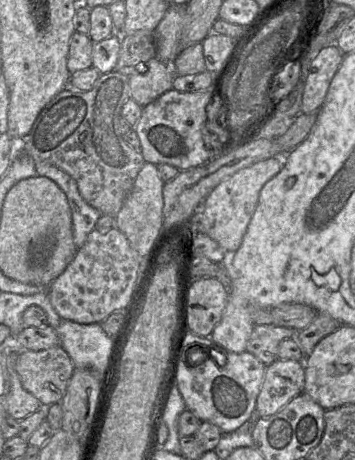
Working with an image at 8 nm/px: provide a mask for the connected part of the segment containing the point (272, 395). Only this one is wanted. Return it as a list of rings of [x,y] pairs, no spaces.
[[[277,359],[268,365],[257,397],[255,417],[276,414],[303,393],[304,384],[304,361]]]

